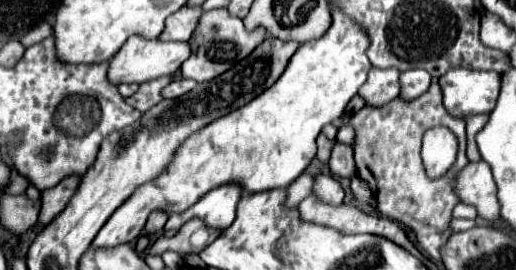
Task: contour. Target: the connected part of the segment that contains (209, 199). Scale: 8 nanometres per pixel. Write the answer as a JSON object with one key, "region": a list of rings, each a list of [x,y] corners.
{"region":[[[223,185],[213,191],[209,191],[205,197],[201,197],[193,207],[179,215],[169,215],[165,223],[165,231],[169,229],[181,229],[183,223],[189,219],[201,219],[207,227],[213,229],[227,229],[235,219],[235,207],[241,199],[241,187],[237,185]]]}

